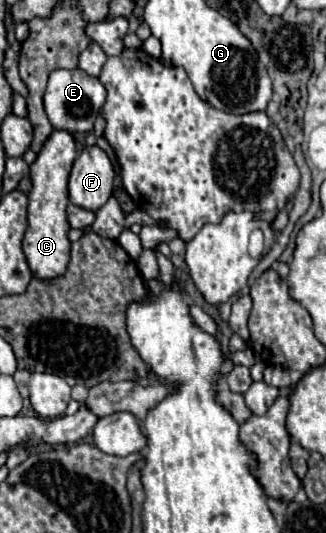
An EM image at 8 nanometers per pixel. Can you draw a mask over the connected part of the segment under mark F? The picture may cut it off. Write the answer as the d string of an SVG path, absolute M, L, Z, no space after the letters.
M85 146L73 162L69 178L69 200L85 210L99 210L113 194L113 166L105 150Z

